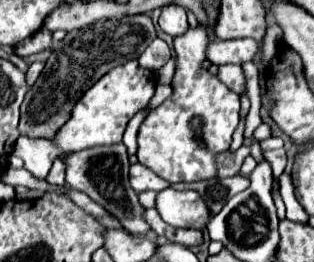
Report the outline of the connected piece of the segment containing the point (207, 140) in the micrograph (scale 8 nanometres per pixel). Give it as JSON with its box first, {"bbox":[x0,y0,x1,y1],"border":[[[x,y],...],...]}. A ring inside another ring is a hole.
{"bbox":[138,26,240,182],"border":[[[202,26],[190,28],[180,38],[174,38],[178,62],[172,78],[172,96],[152,110],[138,130],[138,162],[168,182],[196,182],[214,178],[216,156],[230,148],[232,134],[238,126],[240,96],[202,68],[206,44],[208,38]],[[194,118],[200,118],[198,130],[192,124]]]}

